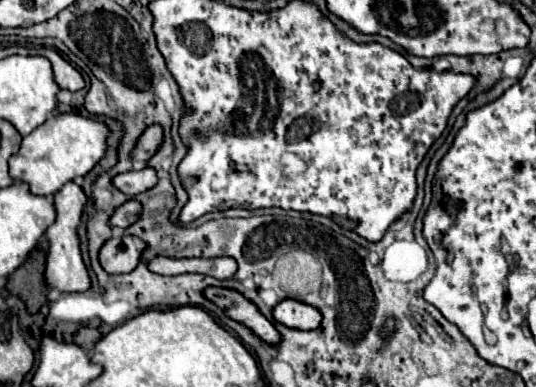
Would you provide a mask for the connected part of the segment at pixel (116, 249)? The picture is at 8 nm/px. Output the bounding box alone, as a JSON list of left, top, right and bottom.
[98,236,146,274]

